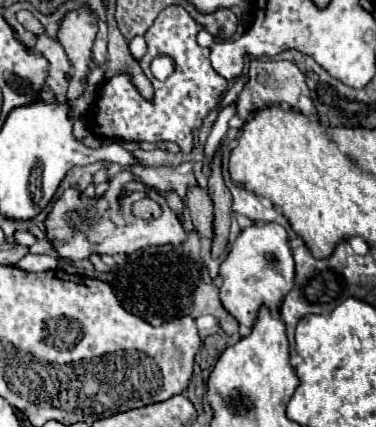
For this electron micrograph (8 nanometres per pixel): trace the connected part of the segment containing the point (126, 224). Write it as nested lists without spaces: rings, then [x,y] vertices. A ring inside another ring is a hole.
[[[117,184],[109,186],[107,194],[101,200],[95,198],[81,198],[81,194],[75,188],[65,190],[65,194],[53,204],[53,210],[49,218],[45,220],[47,236],[55,244],[57,252],[63,258],[69,260],[83,260],[89,258],[93,252],[97,254],[133,254],[135,250],[149,248],[149,246],[163,246],[163,244],[173,244],[179,246],[187,238],[187,230],[179,216],[167,206],[167,200],[153,188],[153,194],[143,194],[135,192],[133,196],[125,198],[121,204],[117,204]],[[143,196],[149,196],[157,200],[163,208],[161,218],[157,220],[141,220],[135,218],[131,212],[131,204],[141,200]]]

